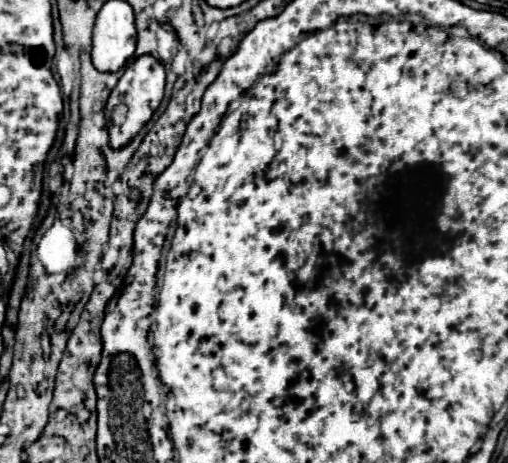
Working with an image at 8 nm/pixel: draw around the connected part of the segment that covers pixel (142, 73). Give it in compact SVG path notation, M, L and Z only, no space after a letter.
M145 54L135 58L123 72L123 76L119 78L107 106L105 106L105 118L107 118L107 130L109 130L109 146L111 148L123 148L127 146L143 128L143 124L147 124L153 116L153 112L159 108L161 100L163 100L163 88L165 88L165 68L163 64Z

